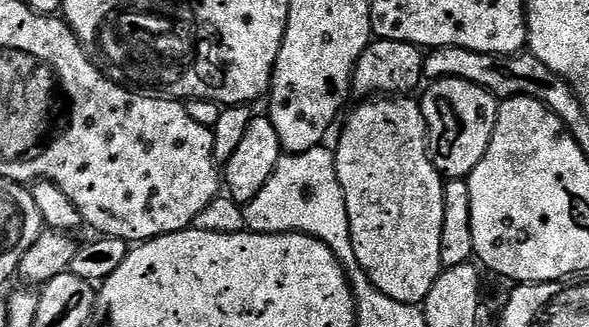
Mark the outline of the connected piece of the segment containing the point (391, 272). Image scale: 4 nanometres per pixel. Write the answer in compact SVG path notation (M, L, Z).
M400 94L395 98L368 98L353 110L340 132L340 141L334 144L336 153L336 169L338 170L338 182L342 182L342 190L346 194L346 210L350 218L350 238L354 242L354 254L366 270L370 282L386 298L394 298L394 302L403 304L423 305L426 294L430 294L430 286L440 277L442 271L442 210L444 209L445 177L434 166L432 157L428 154L428 127L424 121L424 115L420 109L419 99L409 98Z

